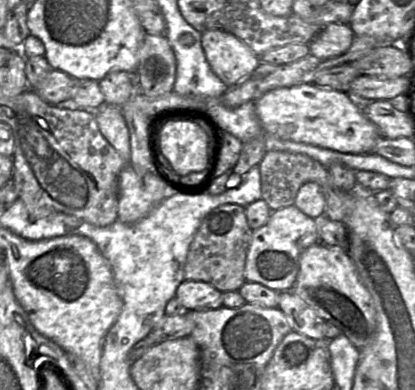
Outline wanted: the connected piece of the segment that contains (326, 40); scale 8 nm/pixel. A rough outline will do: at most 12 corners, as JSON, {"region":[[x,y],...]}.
{"region":[[330,23],[309,43],[310,53],[345,53],[355,34],[349,24]]}

